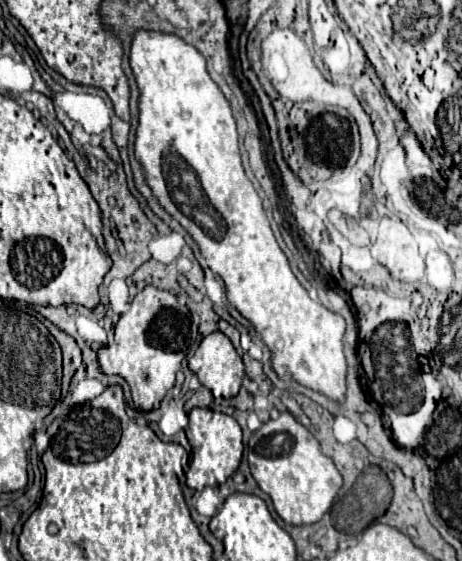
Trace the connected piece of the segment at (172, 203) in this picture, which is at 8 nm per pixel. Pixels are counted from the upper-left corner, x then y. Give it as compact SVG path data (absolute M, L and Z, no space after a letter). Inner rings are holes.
M136 30L134 36L132 36L132 46L130 46L130 66L132 66L132 72L136 76L136 84L138 84L138 90L140 90L140 98L138 98L138 110L140 110L140 116L138 116L138 128L136 128L136 142L134 142L134 154L136 154L136 160L142 164L142 170L144 170L144 178L146 178L146 184L150 186L152 194L158 198L160 206L184 228L188 230L188 234L194 238L194 242L198 244L200 248L200 254L204 256L208 268L218 274L224 284L226 284L226 296L230 300L230 304L256 328L256 332L260 334L260 338L264 340L264 344L268 346L268 350L272 352L272 358L270 358L270 364L274 368L274 372L284 378L284 374L288 374L292 380L296 380L298 384L306 386L306 388L312 388L324 396L328 396L330 400L344 400L346 398L346 358L344 358L344 346L342 346L342 336L344 336L344 328L346 328L346 322L340 314L334 314L330 312L328 308L324 308L320 302L316 300L310 300L306 288L296 280L290 264L288 264L288 258L286 254L282 252L282 248L278 246L276 238L274 238L274 232L270 228L270 222L266 218L266 212L260 204L260 198L252 186L252 182L246 178L244 174L244 168L242 168L242 162L240 162L240 150L238 150L238 132L234 128L234 118L232 118L232 112L230 112L230 102L226 100L226 96L222 94L222 90L218 88L218 84L210 78L208 70L206 70L206 60L204 56L188 42L184 42L180 36L176 34L168 34L168 32L162 32L162 30ZM204 196L204 200L208 202L208 210L210 206L214 208L214 216L206 214L206 210L202 210L200 206L200 198Z

